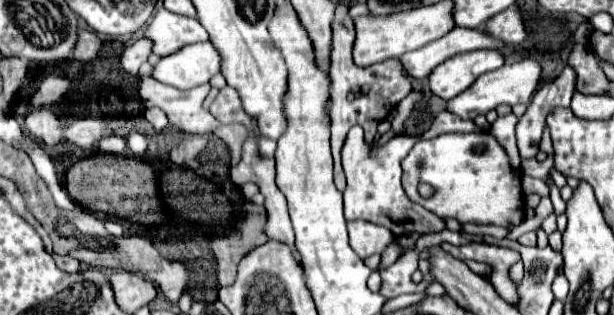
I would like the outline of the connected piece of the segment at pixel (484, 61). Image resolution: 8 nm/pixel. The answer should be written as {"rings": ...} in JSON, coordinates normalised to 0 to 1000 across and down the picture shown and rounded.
{"rings":[[[774,159],[738,178],[702,229],[702,292],[721,317],[735,317],[761,286],[787,229],[809,222],[819,203],[822,178],[813,159]]]}

